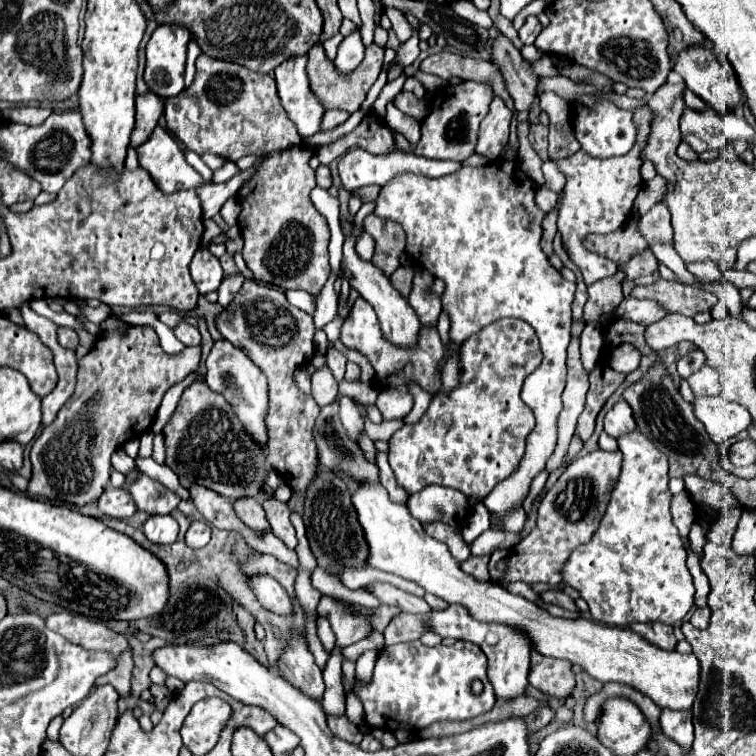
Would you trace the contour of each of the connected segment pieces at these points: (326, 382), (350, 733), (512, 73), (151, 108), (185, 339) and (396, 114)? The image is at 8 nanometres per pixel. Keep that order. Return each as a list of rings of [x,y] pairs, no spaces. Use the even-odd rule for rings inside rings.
[[[323,367],[313,373],[311,377],[311,395],[315,395],[315,401],[319,407],[325,407],[327,403],[335,401],[337,397],[337,381],[333,379],[329,367]]]
[[[327,715],[327,725],[329,725],[329,729],[331,729],[339,739],[345,739],[345,741],[349,741],[349,743],[359,745],[361,739],[363,739],[363,735],[359,733],[357,725],[353,725],[345,715],[341,715],[341,717]]]
[[[505,35],[493,43],[493,61],[503,69],[503,77],[507,77],[507,89],[517,111],[529,111],[537,95],[537,75],[529,63],[523,63],[519,49]]]
[[[155,93],[137,95],[135,99],[135,129],[131,133],[131,145],[139,147],[147,137],[151,137],[159,117],[163,115],[163,99]]]
[[[179,323],[175,327],[175,335],[185,347],[197,347],[201,343],[201,335],[199,335],[197,327],[193,327],[189,323]]]
[[[389,101],[389,103],[387,103],[385,123],[387,123],[389,127],[393,127],[395,131],[403,133],[403,135],[405,135],[405,139],[407,139],[411,145],[417,145],[417,141],[419,141],[419,137],[421,137],[421,133],[419,133],[421,123],[417,123],[417,119],[413,119],[413,117],[409,117],[409,115],[401,113],[401,111],[395,107],[395,103],[393,103],[393,101]]]

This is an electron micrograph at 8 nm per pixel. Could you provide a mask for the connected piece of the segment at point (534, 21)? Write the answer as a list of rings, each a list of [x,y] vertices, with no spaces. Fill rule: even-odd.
[[[527,17],[527,21],[525,21],[525,25],[519,29],[519,39],[521,39],[521,43],[523,45],[533,45],[533,41],[535,41],[535,37],[541,33],[541,23],[539,23],[539,19],[537,17]]]

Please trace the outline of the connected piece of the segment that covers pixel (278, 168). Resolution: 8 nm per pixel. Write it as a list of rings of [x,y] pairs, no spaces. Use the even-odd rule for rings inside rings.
[[[297,145],[295,149],[285,149],[283,153],[271,153],[271,157],[267,157],[261,165],[261,169],[239,189],[237,199],[243,207],[239,215],[239,229],[245,241],[243,259],[253,271],[255,279],[279,287],[283,291],[303,289],[313,299],[317,299],[329,277],[329,227],[325,217],[309,201],[309,193],[315,187],[315,171],[309,167],[309,159],[313,155],[315,149],[303,145]]]

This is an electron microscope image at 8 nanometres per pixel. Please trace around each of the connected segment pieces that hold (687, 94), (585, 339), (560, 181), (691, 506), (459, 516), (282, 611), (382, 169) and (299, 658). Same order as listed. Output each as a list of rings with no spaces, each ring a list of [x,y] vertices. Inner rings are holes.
[[[685,88],[683,96],[687,107],[698,111],[703,111],[703,109],[706,109],[706,103],[701,98],[697,97],[697,95],[691,92],[688,88]]]
[[[587,323],[581,333],[581,361],[587,371],[593,371],[601,359],[603,333],[599,333],[599,323]]]
[[[553,161],[543,163],[543,175],[545,175],[545,187],[551,191],[561,191],[565,187],[565,175],[559,173],[559,167]]]
[[[687,493],[673,495],[671,515],[673,515],[673,523],[679,529],[681,537],[687,537],[687,533],[689,533],[693,521],[695,521],[695,515],[697,515],[695,503],[691,501],[691,497],[687,497]]]
[[[427,485],[419,493],[413,493],[407,499],[407,509],[421,523],[443,521],[453,527],[461,525],[469,513],[467,497],[443,485]]]
[[[257,575],[257,577],[251,577],[247,583],[249,583],[251,591],[255,593],[255,597],[259,599],[259,603],[265,609],[269,609],[269,611],[273,611],[277,615],[283,615],[283,617],[289,617],[289,615],[295,613],[293,611],[295,601],[285,591],[285,587],[279,581],[275,581],[273,577]]]
[[[351,149],[347,151],[341,161],[339,161],[339,175],[341,175],[341,183],[347,191],[357,191],[361,187],[367,185],[387,185],[387,181],[391,181],[391,177],[399,175],[399,173],[421,173],[427,177],[443,177],[443,175],[451,175],[455,171],[459,171],[463,165],[457,161],[437,161],[437,159],[427,159],[427,157],[419,157],[415,153],[389,153],[389,155],[373,155],[365,149]]]
[[[293,637],[289,641],[289,647],[281,657],[281,673],[283,679],[287,679],[299,691],[307,693],[309,697],[323,699],[325,685],[321,669],[317,667],[307,643],[301,637]]]

